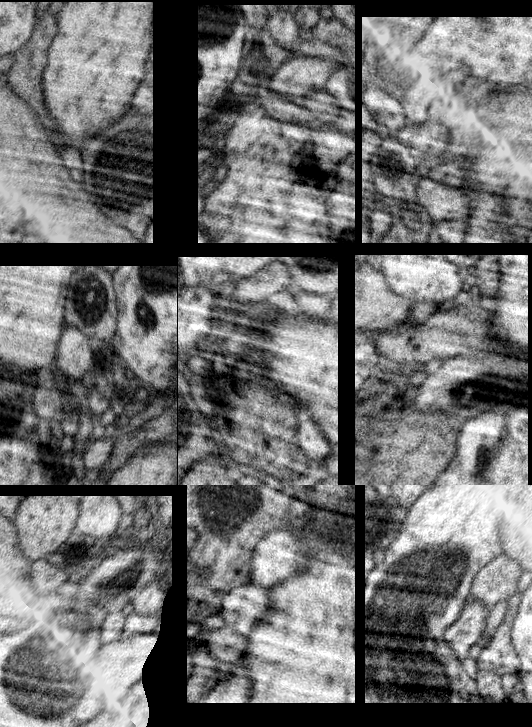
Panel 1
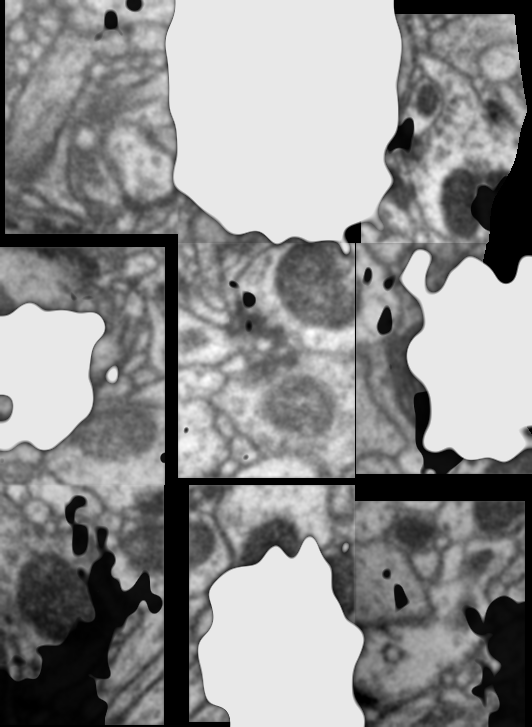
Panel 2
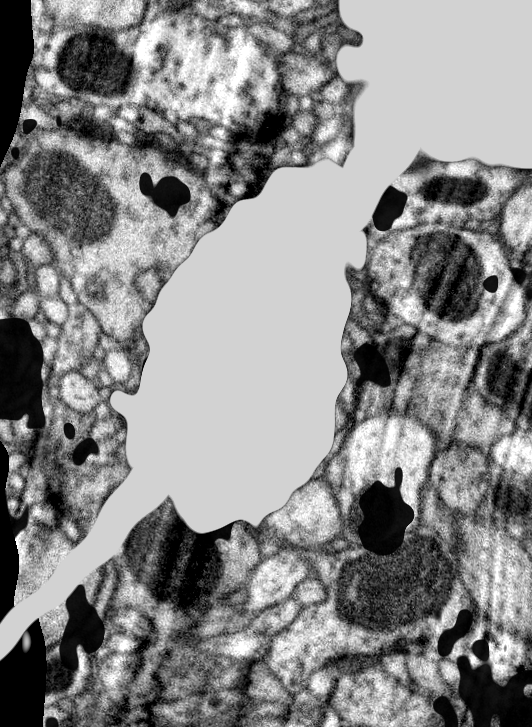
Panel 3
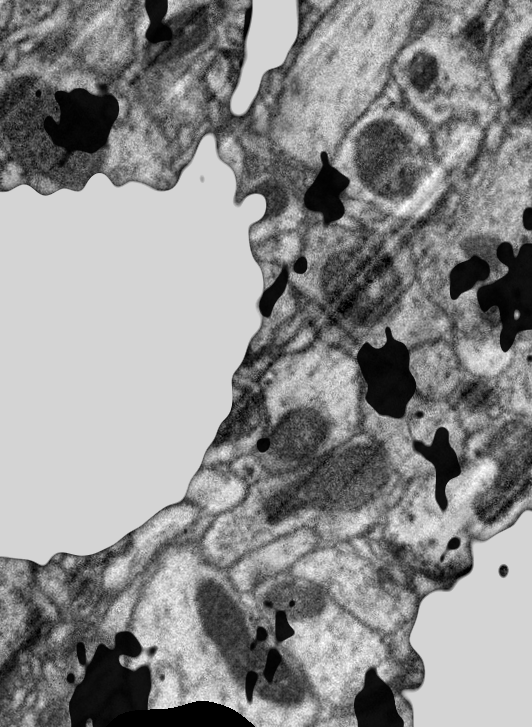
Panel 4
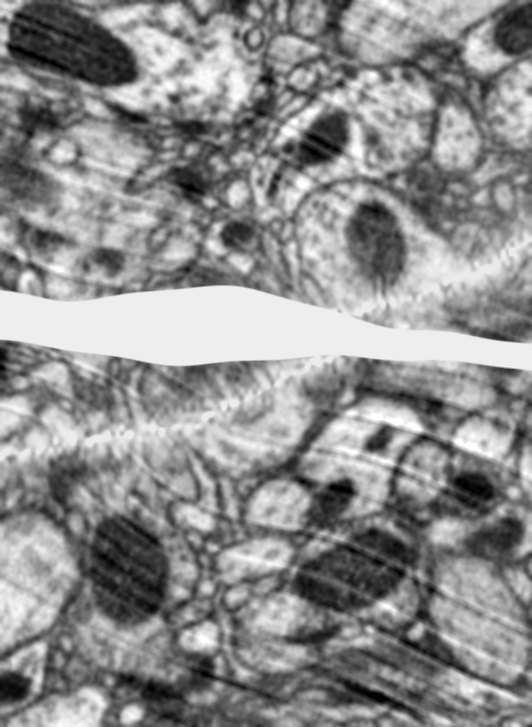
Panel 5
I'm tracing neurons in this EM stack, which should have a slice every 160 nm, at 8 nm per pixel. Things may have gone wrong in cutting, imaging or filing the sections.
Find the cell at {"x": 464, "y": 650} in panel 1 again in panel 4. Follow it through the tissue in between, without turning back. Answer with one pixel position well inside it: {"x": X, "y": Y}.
{"x": 274, "y": 560}

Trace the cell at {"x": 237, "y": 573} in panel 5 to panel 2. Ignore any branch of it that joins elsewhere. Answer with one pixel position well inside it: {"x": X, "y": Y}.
{"x": 144, "y": 646}

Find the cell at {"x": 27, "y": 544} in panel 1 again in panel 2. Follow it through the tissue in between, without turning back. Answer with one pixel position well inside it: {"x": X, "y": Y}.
{"x": 364, "y": 510}

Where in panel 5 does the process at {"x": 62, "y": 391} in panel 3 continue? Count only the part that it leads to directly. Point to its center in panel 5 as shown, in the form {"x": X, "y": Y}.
{"x": 54, "y": 419}

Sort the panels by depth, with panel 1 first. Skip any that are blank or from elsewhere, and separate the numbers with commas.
1, 4, 2, 3, 5

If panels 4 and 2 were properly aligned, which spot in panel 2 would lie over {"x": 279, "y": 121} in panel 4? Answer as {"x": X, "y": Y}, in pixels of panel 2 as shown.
{"x": 190, "y": 268}

